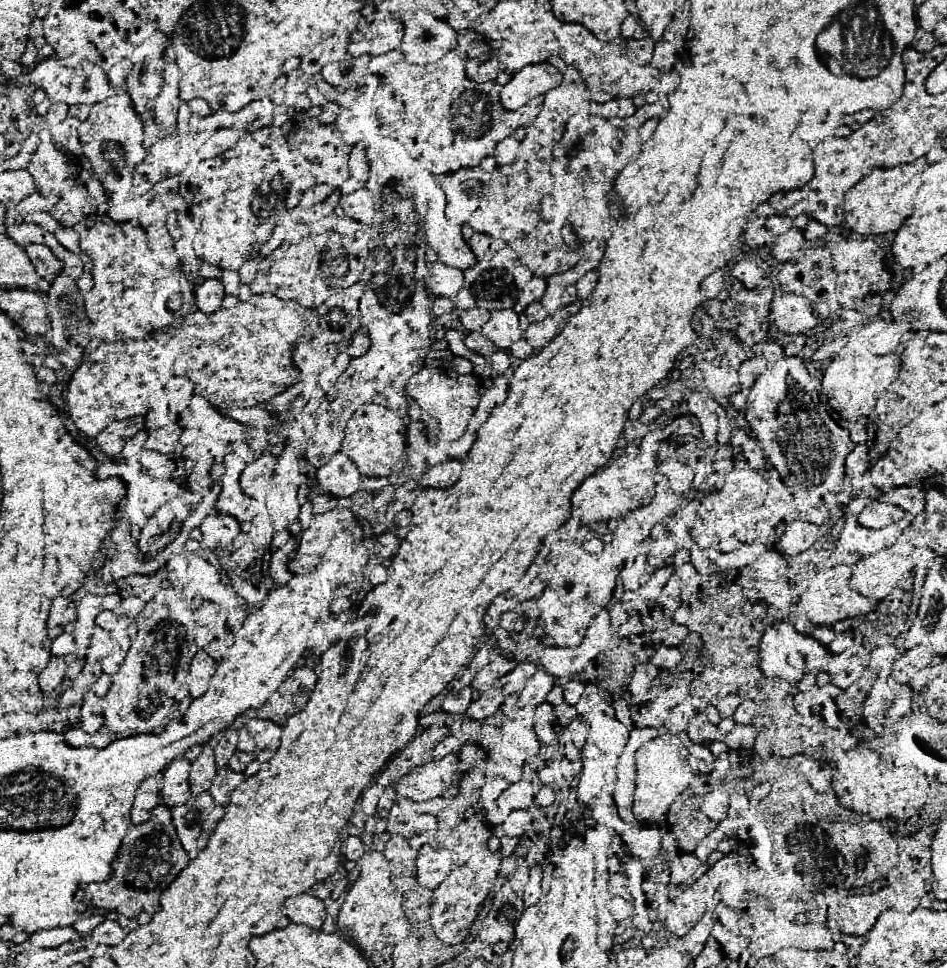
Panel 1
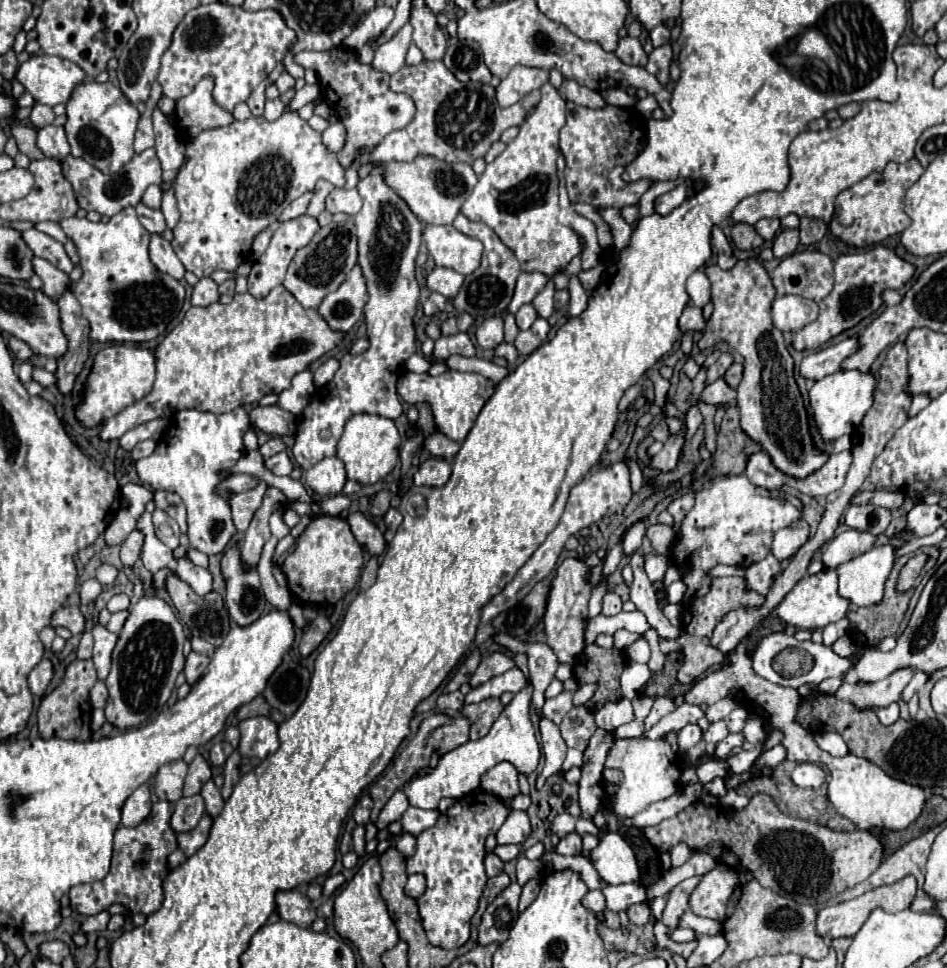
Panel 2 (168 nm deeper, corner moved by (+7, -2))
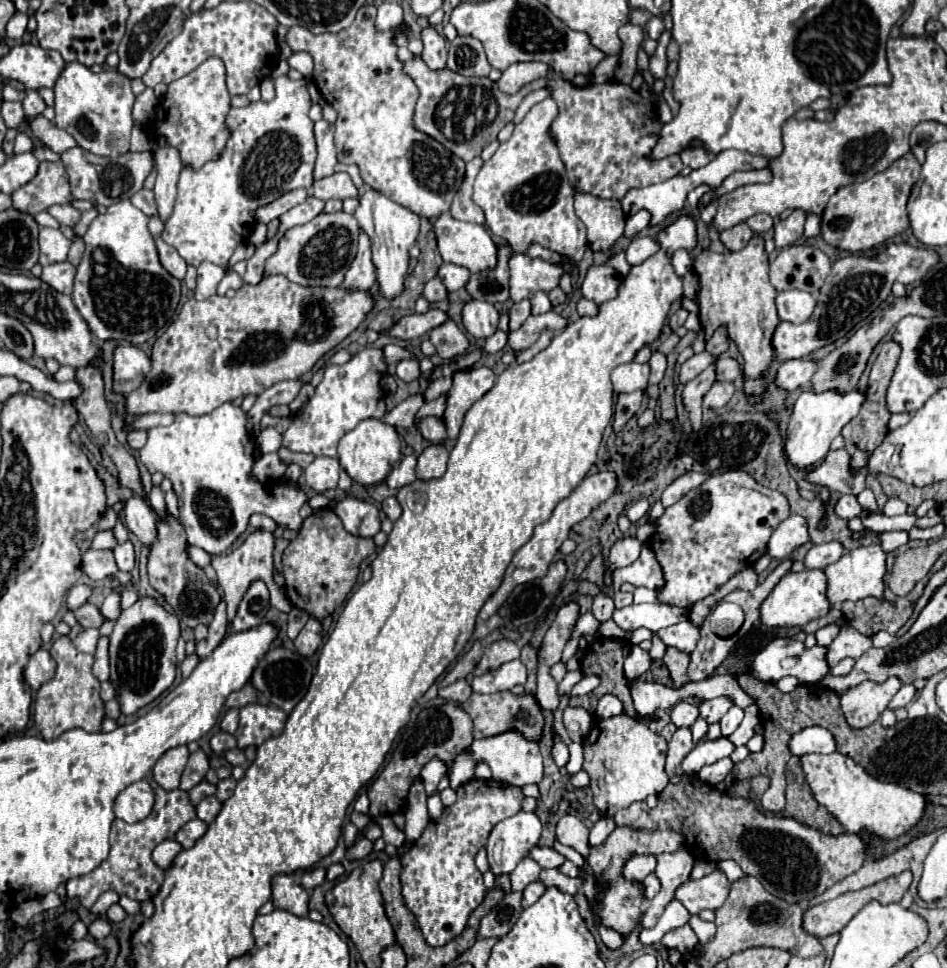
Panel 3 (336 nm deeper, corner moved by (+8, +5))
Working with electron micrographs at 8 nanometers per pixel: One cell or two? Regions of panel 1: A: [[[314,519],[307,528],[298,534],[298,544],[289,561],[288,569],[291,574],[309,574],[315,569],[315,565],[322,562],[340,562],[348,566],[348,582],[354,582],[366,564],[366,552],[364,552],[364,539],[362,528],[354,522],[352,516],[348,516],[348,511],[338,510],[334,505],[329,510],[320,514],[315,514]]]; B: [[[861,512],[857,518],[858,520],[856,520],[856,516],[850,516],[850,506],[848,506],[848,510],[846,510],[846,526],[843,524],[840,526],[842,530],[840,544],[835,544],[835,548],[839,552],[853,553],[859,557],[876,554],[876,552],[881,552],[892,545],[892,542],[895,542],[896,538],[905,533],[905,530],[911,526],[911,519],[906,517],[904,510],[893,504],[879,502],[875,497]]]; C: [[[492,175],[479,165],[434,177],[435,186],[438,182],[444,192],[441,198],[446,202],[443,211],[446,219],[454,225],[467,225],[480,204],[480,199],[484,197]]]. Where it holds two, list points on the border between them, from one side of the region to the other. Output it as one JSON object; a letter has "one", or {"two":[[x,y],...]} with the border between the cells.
{"A":"one","B":{"two":[[905,517],[876,528],[866,527],[857,522]]},"C":"one"}

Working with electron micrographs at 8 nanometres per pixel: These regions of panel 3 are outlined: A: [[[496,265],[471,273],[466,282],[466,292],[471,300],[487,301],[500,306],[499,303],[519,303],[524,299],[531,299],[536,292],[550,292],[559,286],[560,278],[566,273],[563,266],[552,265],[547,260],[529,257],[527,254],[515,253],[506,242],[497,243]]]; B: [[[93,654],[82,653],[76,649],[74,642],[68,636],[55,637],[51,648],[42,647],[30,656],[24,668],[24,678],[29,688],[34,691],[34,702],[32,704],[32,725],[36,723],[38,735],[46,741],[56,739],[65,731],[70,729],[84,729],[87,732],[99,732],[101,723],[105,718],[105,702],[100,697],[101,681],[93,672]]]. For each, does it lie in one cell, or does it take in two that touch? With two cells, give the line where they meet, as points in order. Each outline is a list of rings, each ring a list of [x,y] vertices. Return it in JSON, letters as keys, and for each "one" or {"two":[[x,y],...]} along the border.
{"A":{"two":[[515,253],[508,261],[508,299],[510,302]]},"B":{"two":[[48,649],[56,665],[55,671],[52,678],[34,691]]}}

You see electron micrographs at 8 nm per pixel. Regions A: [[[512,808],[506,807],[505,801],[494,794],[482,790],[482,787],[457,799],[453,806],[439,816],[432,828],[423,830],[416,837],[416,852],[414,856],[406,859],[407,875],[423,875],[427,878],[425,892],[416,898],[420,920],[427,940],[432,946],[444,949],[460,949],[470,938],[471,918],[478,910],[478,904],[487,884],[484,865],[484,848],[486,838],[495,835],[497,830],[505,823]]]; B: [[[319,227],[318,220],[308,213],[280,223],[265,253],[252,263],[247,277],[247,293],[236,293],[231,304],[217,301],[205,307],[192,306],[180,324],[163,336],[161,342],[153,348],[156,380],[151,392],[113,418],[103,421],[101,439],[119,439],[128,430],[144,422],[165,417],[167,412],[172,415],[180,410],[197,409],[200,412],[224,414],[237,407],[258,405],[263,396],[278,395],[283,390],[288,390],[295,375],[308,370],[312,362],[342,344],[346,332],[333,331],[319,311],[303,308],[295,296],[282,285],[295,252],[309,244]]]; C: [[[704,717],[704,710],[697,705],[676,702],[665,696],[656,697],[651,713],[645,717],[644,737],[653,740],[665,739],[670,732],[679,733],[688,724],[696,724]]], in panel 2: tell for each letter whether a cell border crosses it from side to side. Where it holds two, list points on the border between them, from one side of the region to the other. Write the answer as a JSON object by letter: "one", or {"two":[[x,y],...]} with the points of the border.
{"A":"one","B":{"two":[[281,285],[273,287],[259,298],[247,291]]},"C":{"two":[[677,702],[669,713],[663,715],[646,730]]}}

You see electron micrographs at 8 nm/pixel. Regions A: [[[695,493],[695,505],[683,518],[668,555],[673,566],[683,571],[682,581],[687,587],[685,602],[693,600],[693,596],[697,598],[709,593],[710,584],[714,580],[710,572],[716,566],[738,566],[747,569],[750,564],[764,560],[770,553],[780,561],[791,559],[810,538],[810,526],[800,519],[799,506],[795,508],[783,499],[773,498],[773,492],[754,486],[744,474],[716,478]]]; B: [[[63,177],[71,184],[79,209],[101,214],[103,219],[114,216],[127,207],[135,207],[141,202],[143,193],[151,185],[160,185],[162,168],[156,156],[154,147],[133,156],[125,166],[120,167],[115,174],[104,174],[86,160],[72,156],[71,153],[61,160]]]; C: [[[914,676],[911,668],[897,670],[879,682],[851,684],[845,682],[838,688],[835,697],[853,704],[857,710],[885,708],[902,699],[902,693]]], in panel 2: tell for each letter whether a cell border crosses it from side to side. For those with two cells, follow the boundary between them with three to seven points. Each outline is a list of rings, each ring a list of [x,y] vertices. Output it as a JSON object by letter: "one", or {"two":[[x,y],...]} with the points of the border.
{"A":{"two":[[800,519],[796,519],[789,525],[782,527],[772,537],[770,552]]},"B":"one","C":"one"}

